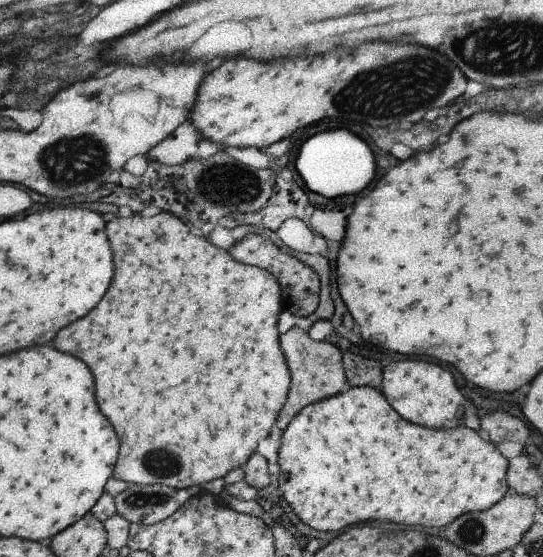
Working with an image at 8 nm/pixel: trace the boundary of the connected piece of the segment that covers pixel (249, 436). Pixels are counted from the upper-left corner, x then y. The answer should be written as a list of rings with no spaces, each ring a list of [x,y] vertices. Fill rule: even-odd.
[[[131,213],[129,217],[115,215],[109,223],[105,223],[105,237],[113,253],[113,277],[111,277],[109,289],[85,317],[59,329],[53,339],[53,347],[57,351],[69,353],[81,359],[91,371],[97,407],[107,417],[107,421],[111,423],[111,427],[115,429],[119,437],[119,455],[117,455],[117,463],[113,467],[111,477],[121,479],[129,485],[163,485],[173,489],[189,489],[189,487],[205,485],[207,481],[223,477],[227,471],[243,465],[247,457],[255,451],[257,441],[269,433],[269,427],[273,425],[277,417],[277,409],[281,409],[287,395],[287,387],[289,387],[289,373],[277,345],[275,321],[281,307],[281,301],[279,301],[281,287],[277,285],[277,279],[265,269],[247,267],[233,261],[227,251],[217,249],[205,239],[191,235],[189,229],[191,227],[185,225],[179,217],[175,215],[171,217],[167,213],[159,213],[153,217],[141,217],[139,213]]]

